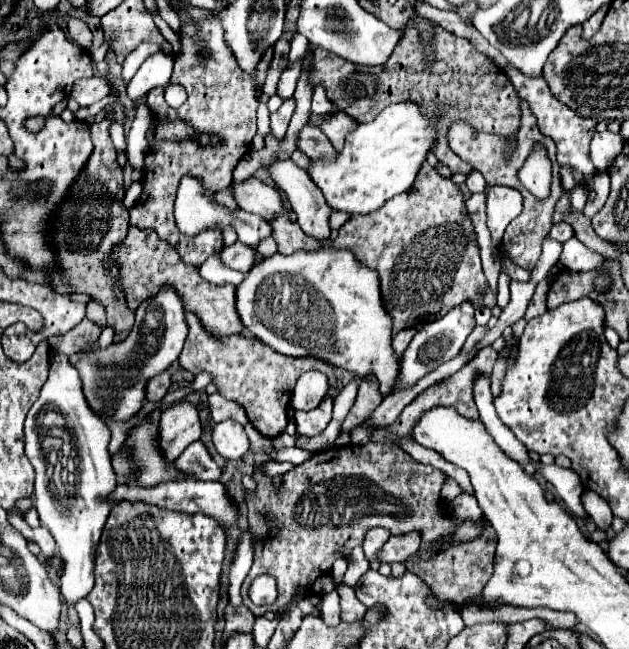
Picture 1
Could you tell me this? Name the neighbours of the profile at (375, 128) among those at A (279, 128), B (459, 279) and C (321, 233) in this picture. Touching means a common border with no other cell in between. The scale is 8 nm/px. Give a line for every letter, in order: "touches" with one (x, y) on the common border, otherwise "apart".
A: apart
B: touches (381, 206)
C: touches (319, 190)

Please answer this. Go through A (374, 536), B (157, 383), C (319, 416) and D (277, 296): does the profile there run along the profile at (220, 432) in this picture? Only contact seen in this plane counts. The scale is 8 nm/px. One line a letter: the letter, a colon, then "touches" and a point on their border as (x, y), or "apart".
A: apart
B: apart
C: apart
D: apart

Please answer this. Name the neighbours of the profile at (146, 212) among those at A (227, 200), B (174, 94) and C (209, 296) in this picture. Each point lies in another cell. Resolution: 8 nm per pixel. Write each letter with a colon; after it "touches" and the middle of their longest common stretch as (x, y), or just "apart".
A: touches (222, 190)
B: touches (179, 104)
C: touches (165, 241)

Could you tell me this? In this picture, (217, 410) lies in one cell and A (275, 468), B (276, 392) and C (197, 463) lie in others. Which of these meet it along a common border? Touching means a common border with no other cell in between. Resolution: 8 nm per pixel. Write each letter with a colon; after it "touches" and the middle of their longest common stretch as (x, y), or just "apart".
A: apart
B: touches (236, 403)
C: apart

